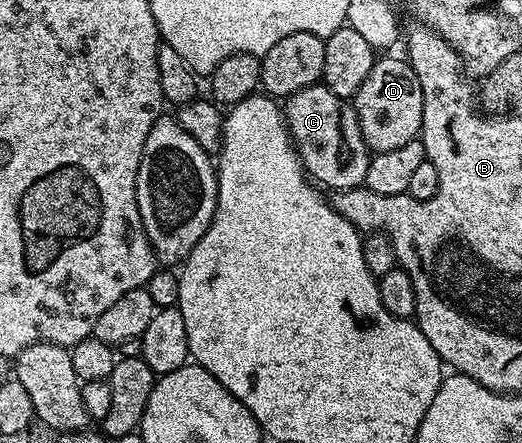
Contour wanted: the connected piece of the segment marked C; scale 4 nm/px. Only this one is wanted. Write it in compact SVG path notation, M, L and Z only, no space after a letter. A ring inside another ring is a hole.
M318 82L288 97L284 101L283 111L285 122L289 126L289 136L293 140L294 148L297 149L297 155L301 163L305 165L306 173L318 185L324 186L326 189L329 187L329 190L338 192L360 188L364 185L371 149L366 146L361 133L357 109L346 97L336 96L325 83Z

